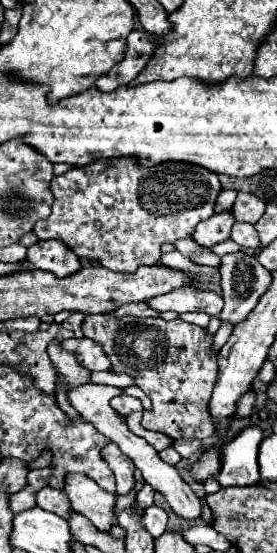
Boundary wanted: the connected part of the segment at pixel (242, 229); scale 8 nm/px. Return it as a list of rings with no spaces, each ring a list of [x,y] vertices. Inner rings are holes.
[[[238,221],[234,227],[232,227],[232,241],[236,241],[240,247],[246,247],[246,249],[254,249],[260,245],[260,237],[258,237],[258,231],[254,229],[254,225],[250,223],[244,223],[244,221]]]

